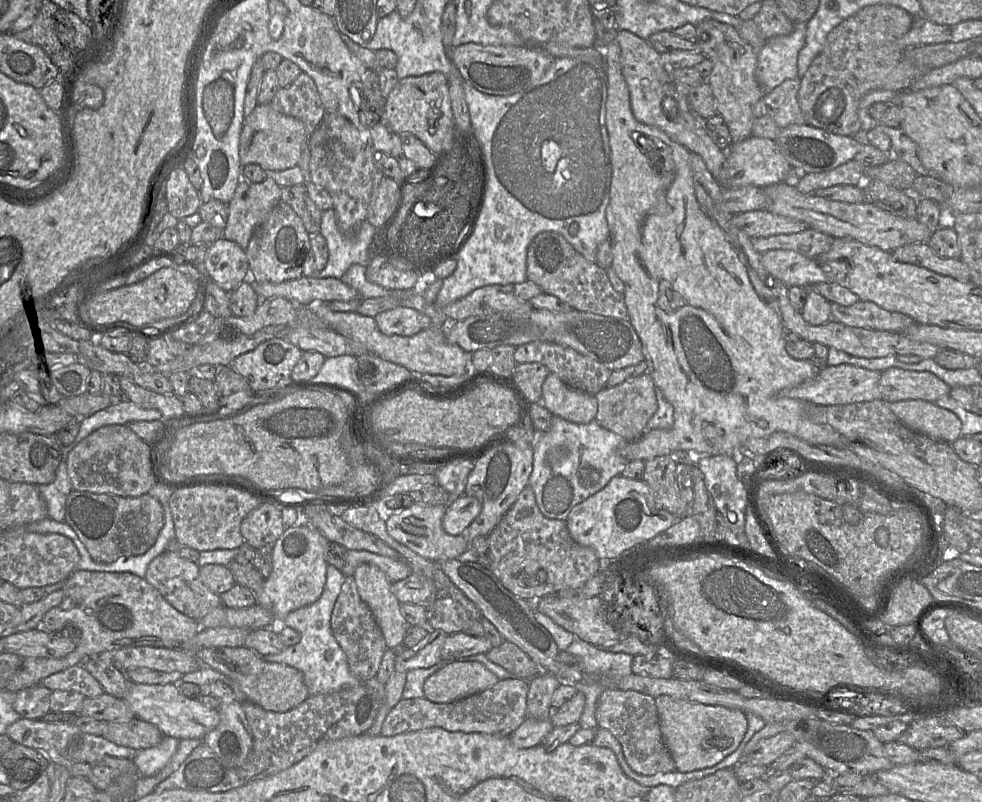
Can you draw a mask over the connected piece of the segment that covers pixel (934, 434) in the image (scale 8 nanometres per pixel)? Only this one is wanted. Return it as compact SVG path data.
M903 400L889 403L889 407L906 427L932 439L951 444L962 436L958 416L935 403Z

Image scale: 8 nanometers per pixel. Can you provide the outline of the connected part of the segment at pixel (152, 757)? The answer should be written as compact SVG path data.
M164 736L162 741L151 748L139 750L133 759L140 777L159 773L176 753L180 740Z

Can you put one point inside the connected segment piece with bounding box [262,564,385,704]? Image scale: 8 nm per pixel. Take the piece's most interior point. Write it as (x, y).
(318, 656)

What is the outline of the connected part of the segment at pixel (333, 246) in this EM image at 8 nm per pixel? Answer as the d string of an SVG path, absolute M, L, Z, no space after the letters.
M323 210L319 232L327 242L329 255L325 268L316 277L341 279L353 264L367 267L369 260L377 255L372 239L375 228L365 220L356 238L347 238L337 226L334 210Z

